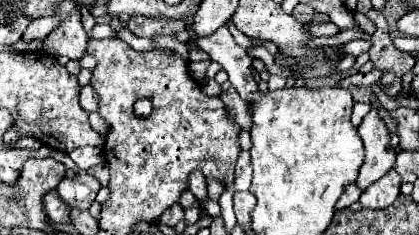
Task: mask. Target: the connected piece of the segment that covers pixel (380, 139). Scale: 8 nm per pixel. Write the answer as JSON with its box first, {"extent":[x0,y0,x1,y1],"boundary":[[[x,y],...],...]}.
{"extent":[355,109,397,191],"boundary":[[[371,109],[371,113],[363,119],[357,131],[365,145],[365,163],[359,169],[359,177],[355,185],[361,191],[365,191],[367,185],[375,183],[393,167],[397,153],[389,145],[389,131],[381,121],[381,117],[377,115],[377,109]]]}

